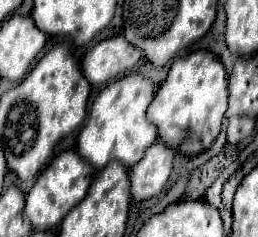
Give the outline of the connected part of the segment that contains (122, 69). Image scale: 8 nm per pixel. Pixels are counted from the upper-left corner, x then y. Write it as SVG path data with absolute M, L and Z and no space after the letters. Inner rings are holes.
M117 34L93 46L83 56L81 68L85 78L93 86L99 86L119 78L121 74L131 70L141 58L143 52L139 48L133 48L133 44L129 44L123 34Z

